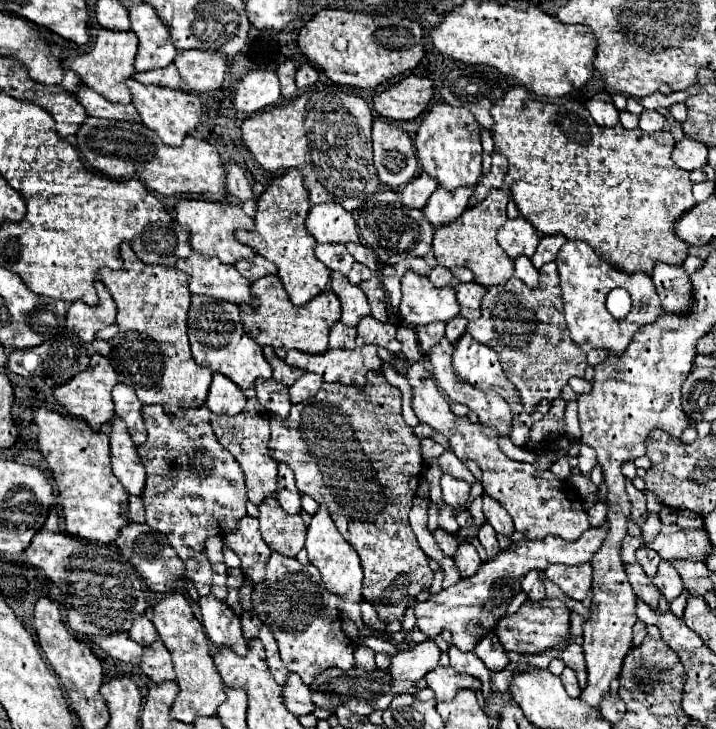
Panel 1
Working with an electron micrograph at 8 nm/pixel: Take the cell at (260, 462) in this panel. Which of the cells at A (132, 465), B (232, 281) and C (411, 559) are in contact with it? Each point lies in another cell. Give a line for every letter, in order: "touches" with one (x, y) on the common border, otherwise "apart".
A: apart
B: apart
C: touches (269, 441)

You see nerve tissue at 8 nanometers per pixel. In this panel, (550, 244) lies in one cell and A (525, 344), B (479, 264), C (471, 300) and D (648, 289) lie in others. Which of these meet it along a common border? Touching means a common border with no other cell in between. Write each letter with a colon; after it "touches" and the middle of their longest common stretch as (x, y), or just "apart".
A: touches (545, 263)
B: apart
C: apart
D: touches (559, 250)

